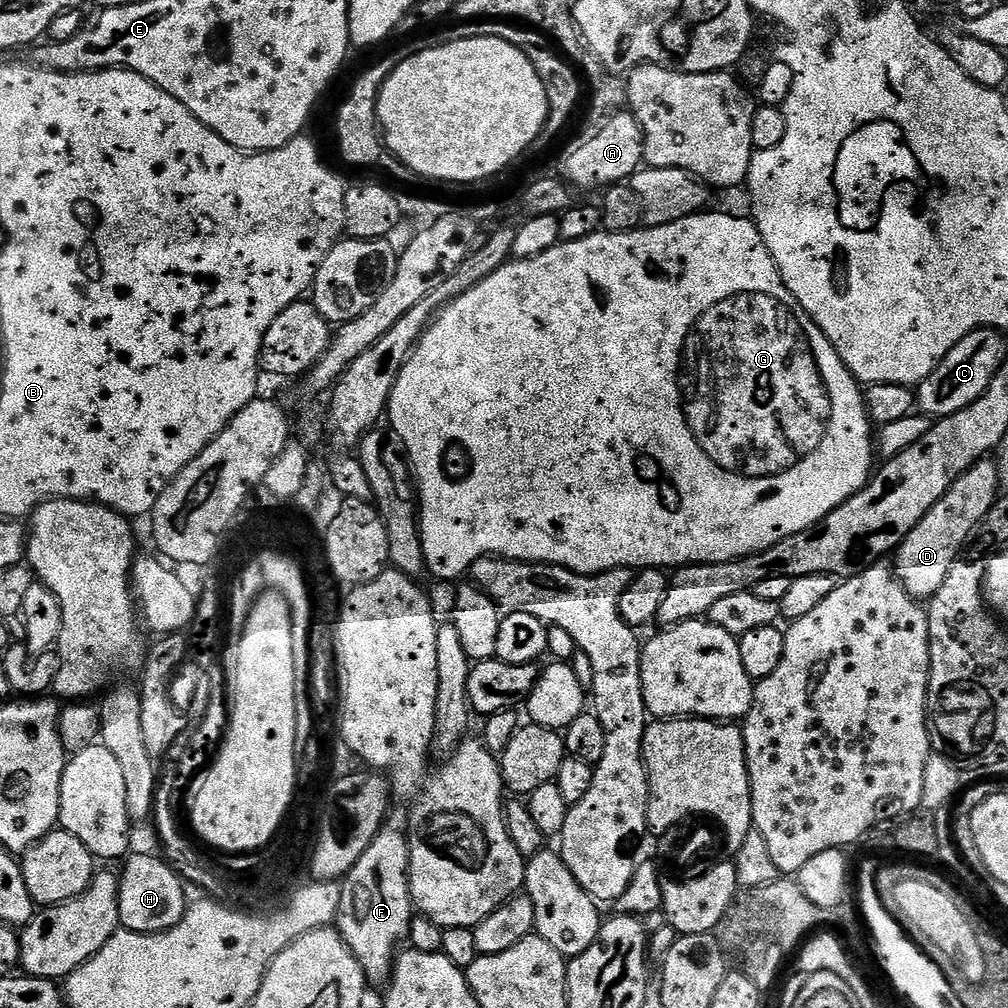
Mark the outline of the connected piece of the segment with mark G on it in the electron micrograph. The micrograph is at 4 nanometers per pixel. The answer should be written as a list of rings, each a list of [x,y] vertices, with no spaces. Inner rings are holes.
[[[739,292],[737,296],[726,298],[710,310],[706,310],[698,318],[698,322],[692,327],[692,331],[684,337],[684,351],[680,362],[680,391],[684,401],[684,413],[688,419],[690,430],[694,434],[696,441],[706,455],[720,468],[726,469],[739,476],[749,476],[750,478],[762,478],[763,476],[776,476],[779,472],[793,468],[802,458],[806,458],[814,450],[818,450],[818,442],[828,429],[828,419],[832,413],[832,403],[828,397],[826,386],[818,374],[818,366],[814,362],[814,354],[806,342],[804,332],[800,329],[800,321],[797,313],[789,305],[778,302],[766,294],[757,292]]]

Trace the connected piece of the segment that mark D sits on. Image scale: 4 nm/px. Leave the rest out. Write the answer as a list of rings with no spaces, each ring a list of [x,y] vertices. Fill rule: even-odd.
[[[985,458],[952,484],[952,488],[932,507],[910,530],[910,534],[900,543],[894,553],[894,571],[896,577],[906,586],[906,590],[917,600],[927,601],[946,582],[946,574],[950,574],[950,566],[957,556],[964,551],[974,530],[979,529],[984,516],[998,499],[1000,488],[1000,472]]]

